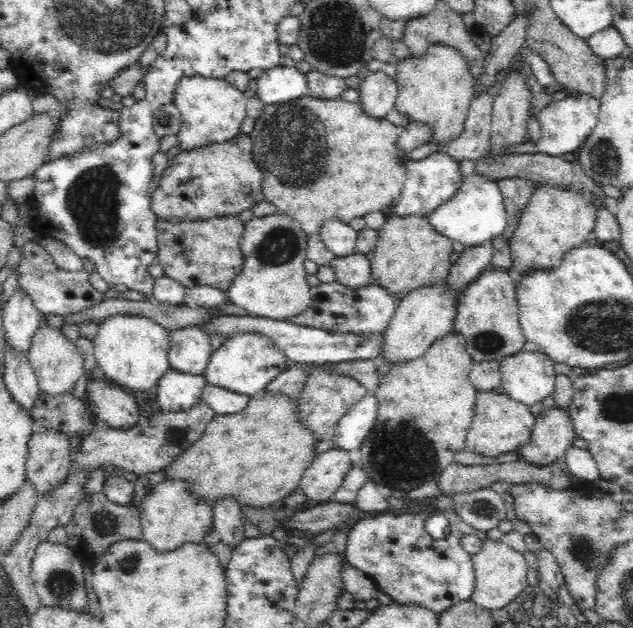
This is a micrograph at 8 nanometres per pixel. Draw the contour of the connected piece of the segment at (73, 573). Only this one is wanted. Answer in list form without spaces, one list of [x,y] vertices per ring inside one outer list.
[[[49,541],[41,543],[32,559],[30,576],[33,587],[39,594],[41,605],[67,606],[69,608],[87,608],[87,592],[85,589],[84,567],[77,555],[63,543],[53,545]]]

